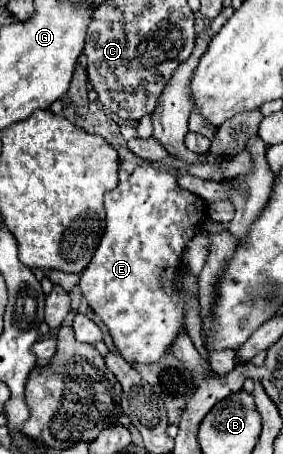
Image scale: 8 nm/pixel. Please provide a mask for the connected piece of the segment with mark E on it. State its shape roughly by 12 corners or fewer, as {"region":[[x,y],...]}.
{"region":[[138,165],[80,275],[128,363],[184,325],[172,281],[206,203]]}

